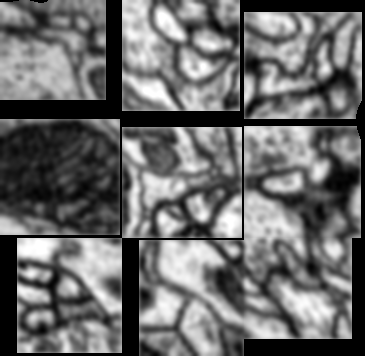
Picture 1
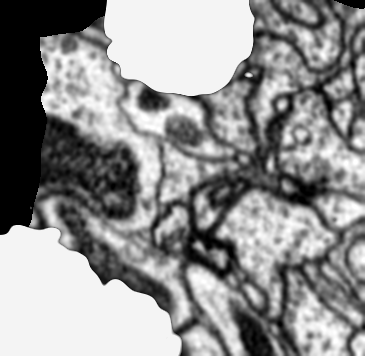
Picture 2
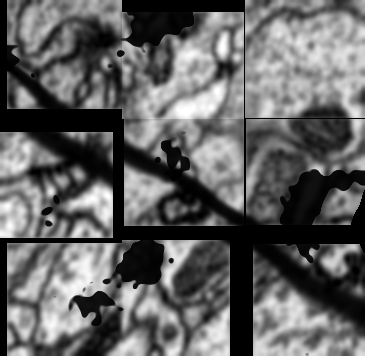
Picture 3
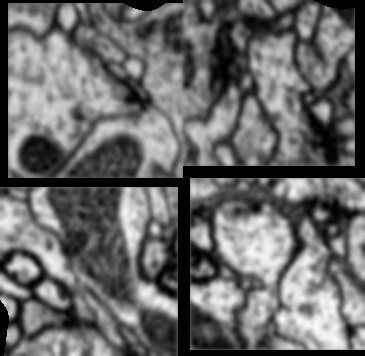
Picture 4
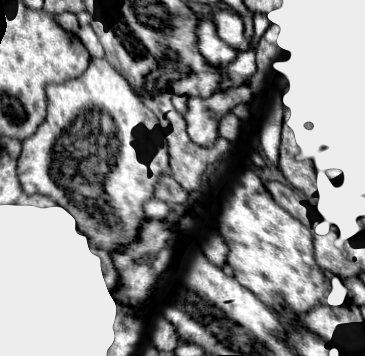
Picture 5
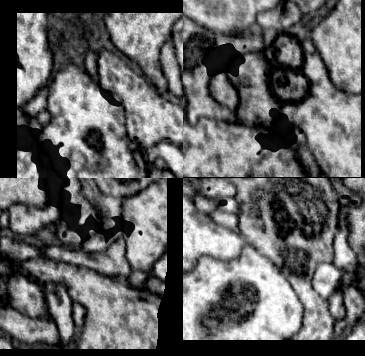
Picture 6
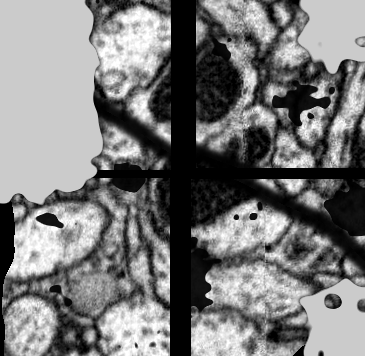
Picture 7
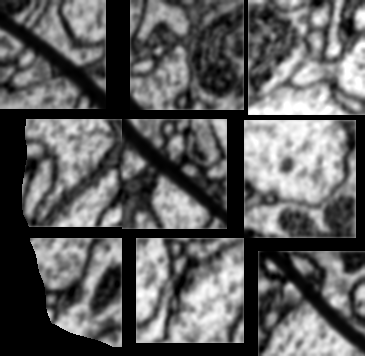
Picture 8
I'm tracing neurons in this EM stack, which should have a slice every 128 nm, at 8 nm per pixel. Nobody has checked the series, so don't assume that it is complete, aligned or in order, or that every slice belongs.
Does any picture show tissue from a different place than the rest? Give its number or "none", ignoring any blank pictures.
7

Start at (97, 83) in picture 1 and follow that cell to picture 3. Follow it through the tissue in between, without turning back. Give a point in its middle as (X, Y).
(192, 112)

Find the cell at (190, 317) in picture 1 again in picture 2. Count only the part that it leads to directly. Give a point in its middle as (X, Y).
(198, 342)

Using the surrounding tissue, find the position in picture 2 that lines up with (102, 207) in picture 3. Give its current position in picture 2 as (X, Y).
(271, 242)

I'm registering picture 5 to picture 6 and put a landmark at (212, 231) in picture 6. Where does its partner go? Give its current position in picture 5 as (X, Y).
(63, 51)

